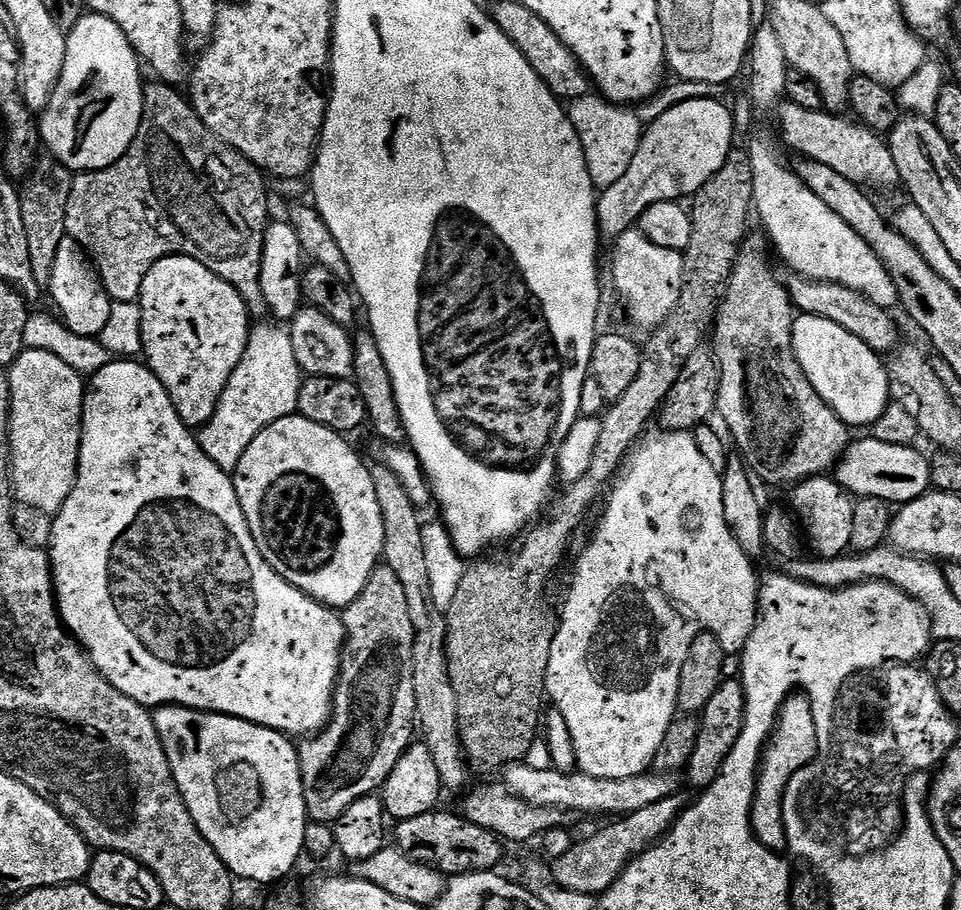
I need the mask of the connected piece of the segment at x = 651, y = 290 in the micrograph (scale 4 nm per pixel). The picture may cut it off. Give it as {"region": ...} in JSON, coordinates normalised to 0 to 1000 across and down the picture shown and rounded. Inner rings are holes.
{"region":[[[665,253],[649,255],[639,266],[641,273],[637,277],[637,308],[641,311],[641,321],[649,329],[653,343],[662,356],[678,356],[686,358],[691,355],[693,348],[699,344],[706,332],[706,323],[710,319],[710,297],[712,296],[712,282],[701,274],[690,274],[683,270],[676,263],[669,259]]]}

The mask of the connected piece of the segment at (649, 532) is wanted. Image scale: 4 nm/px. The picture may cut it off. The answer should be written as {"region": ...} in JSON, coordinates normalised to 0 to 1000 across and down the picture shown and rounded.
{"region":[[[686,474],[678,480],[675,478],[661,493],[652,511],[653,520],[651,514],[648,522],[636,533],[632,542],[633,555],[629,558],[629,568],[625,569],[616,595],[609,600],[608,608],[599,615],[599,630],[595,633],[599,643],[592,648],[591,656],[587,659],[587,673],[585,668],[579,687],[579,700],[572,710],[572,732],[568,736],[566,746],[568,765],[573,777],[583,782],[585,789],[589,789],[589,798],[597,815],[600,845],[618,855],[660,855],[675,847],[676,841],[685,829],[685,820],[689,820],[689,811],[693,811],[693,802],[697,802],[700,791],[706,786],[706,754],[710,745],[710,727],[714,727],[714,719],[718,719],[718,710],[728,695],[744,697],[754,718],[770,719],[773,718],[787,687],[792,634],[787,633],[786,626],[783,625],[784,616],[772,604],[772,600],[755,574],[755,560],[751,556],[751,530],[749,529],[751,520],[743,516],[734,499],[726,495],[726,487],[723,486],[719,474]]]}

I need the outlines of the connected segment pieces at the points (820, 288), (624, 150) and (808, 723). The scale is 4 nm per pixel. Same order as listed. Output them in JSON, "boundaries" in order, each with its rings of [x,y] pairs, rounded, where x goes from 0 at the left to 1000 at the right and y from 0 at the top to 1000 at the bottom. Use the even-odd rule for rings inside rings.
{"boundaries":[[[[825,302],[823,307],[824,309],[819,309],[818,315],[824,324],[825,335],[836,346],[854,347],[864,354],[872,354],[876,363],[884,363],[889,371],[897,371],[901,380],[917,389],[927,388],[938,377],[937,365],[928,353],[929,344],[905,332],[905,327],[901,327],[895,321],[884,319],[884,314],[876,314],[863,308],[839,308],[830,302]]],[[[613,103],[594,111],[589,122],[606,156],[606,169],[610,169],[610,182],[617,202],[624,209],[639,204],[639,200],[651,191],[660,169],[664,169],[668,137],[661,122],[647,114],[636,114],[623,103]]],[[[821,765],[812,777],[812,786],[807,789],[807,798],[793,827],[787,855],[787,873],[790,876],[786,892],[787,913],[796,927],[802,927],[806,933],[815,933],[820,927],[819,910],[815,903],[816,874],[831,847],[849,840],[849,830],[853,826],[853,809],[855,810],[855,801],[851,795],[851,782],[840,765]]]]}

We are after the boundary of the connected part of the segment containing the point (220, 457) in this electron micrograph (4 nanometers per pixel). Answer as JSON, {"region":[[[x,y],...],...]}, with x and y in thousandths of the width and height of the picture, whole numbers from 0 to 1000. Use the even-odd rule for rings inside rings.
{"region":[[[290,355],[271,356],[261,362],[256,376],[256,385],[243,407],[239,411],[239,420],[235,420],[235,429],[231,429],[231,437],[227,442],[227,451],[221,456],[221,462],[207,471],[206,482],[208,492],[227,511],[233,519],[245,520],[248,508],[252,508],[252,499],[256,499],[256,490],[277,473],[289,459],[309,456],[310,429],[314,410],[310,402],[310,393],[306,393],[306,376],[304,366],[299,359]]]}

